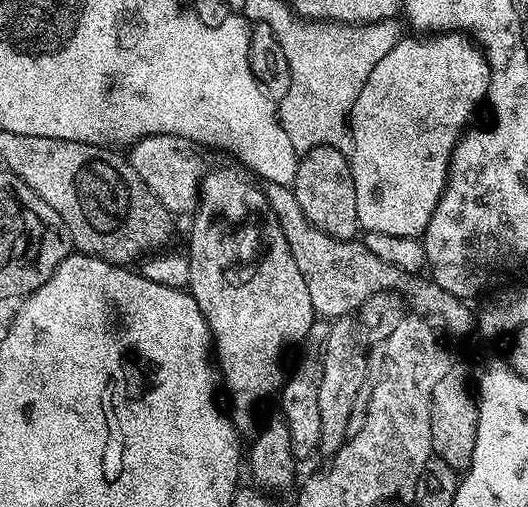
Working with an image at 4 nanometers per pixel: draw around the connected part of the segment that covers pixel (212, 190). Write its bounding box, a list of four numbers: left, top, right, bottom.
[185,169,317,430]

